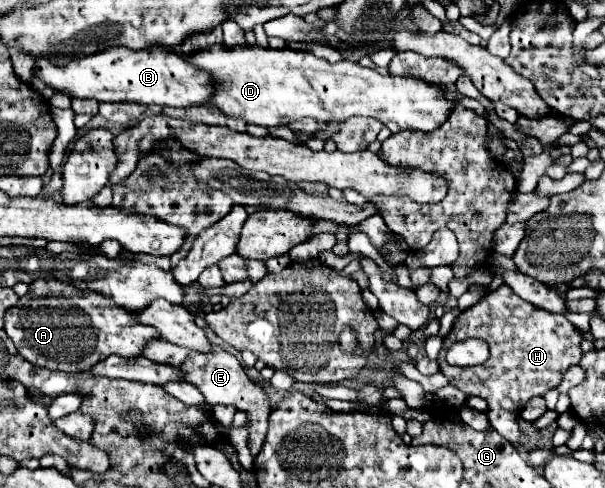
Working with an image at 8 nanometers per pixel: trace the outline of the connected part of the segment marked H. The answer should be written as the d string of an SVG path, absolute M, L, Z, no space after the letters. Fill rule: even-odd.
M501 285L499 289L487 293L477 305L465 309L455 321L453 321L453 329L451 333L443 339L443 349L439 353L439 367L441 373L449 379L449 383L453 383L453 387L457 387L459 391L463 391L465 395L479 395L481 399L485 399L489 403L489 421L493 425L493 429L497 433L501 433L507 441L515 443L519 439L519 423L517 423L517 403L521 401L529 401L533 395L543 395L549 389L555 389L561 379L563 373L571 367L577 365L581 359L581 341L583 335L581 331L567 321L565 315L559 313L547 313L543 309L535 309L535 305L527 305L527 301L523 301L521 297L515 297L515 293L511 289L507 289L507 285ZM479 337L483 341L489 343L491 347L491 357L487 363L483 365L475 365L475 367L453 367L445 361L445 353L447 349L463 339L473 339Z

